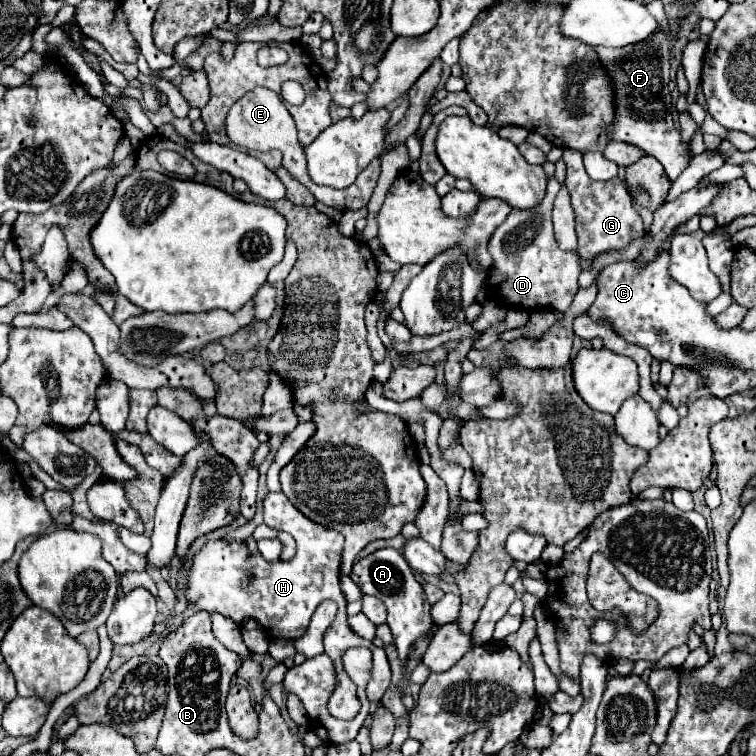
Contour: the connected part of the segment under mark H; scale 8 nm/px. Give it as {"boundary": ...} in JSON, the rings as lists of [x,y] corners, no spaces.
{"boundary":[[[281,491],[269,492],[263,498],[263,516],[265,524],[269,524],[275,530],[283,530],[295,538],[297,554],[289,562],[283,560],[267,562],[261,558],[261,554],[251,554],[243,540],[209,540],[193,556],[193,564],[187,574],[187,602],[189,606],[195,606],[205,612],[219,612],[231,618],[237,626],[241,626],[243,620],[251,618],[265,630],[269,640],[275,638],[297,640],[305,634],[315,608],[325,600],[333,600],[337,604],[337,616],[333,624],[327,628],[323,640],[325,654],[333,660],[337,672],[335,692],[329,698],[329,714],[337,716],[339,720],[353,720],[361,710],[361,702],[357,700],[355,684],[343,670],[341,654],[351,646],[367,646],[373,652],[373,674],[367,684],[367,696],[371,702],[379,702],[385,690],[389,688],[391,668],[385,650],[357,636],[347,624],[347,612],[345,612],[347,600],[339,586],[339,560],[341,560],[343,536],[321,524],[313,524]]]}

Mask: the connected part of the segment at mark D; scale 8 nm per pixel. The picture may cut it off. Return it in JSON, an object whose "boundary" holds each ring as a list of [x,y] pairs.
{"boundary":[[[549,178],[543,204],[533,208],[533,212],[519,212],[517,208],[511,210],[507,220],[497,228],[497,234],[493,234],[493,238],[489,240],[489,252],[495,264],[487,282],[491,288],[495,288],[495,296],[499,296],[511,308],[551,308],[563,312],[565,308],[569,308],[573,296],[579,290],[579,256],[577,252],[563,252],[561,248],[557,248],[553,236],[551,210],[557,192],[559,182],[555,178]]]}

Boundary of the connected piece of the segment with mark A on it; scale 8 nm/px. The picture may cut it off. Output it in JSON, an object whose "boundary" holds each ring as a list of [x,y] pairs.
{"boundary":[[[395,548],[377,550],[377,552],[361,558],[359,562],[355,562],[349,576],[361,588],[363,594],[377,596],[387,606],[387,626],[393,634],[393,644],[399,652],[401,664],[407,664],[411,648],[417,644],[417,640],[433,636],[435,622],[429,612],[431,604],[425,598],[421,584],[415,580],[413,570],[409,568],[409,564],[405,564],[403,554],[397,552]]]}

